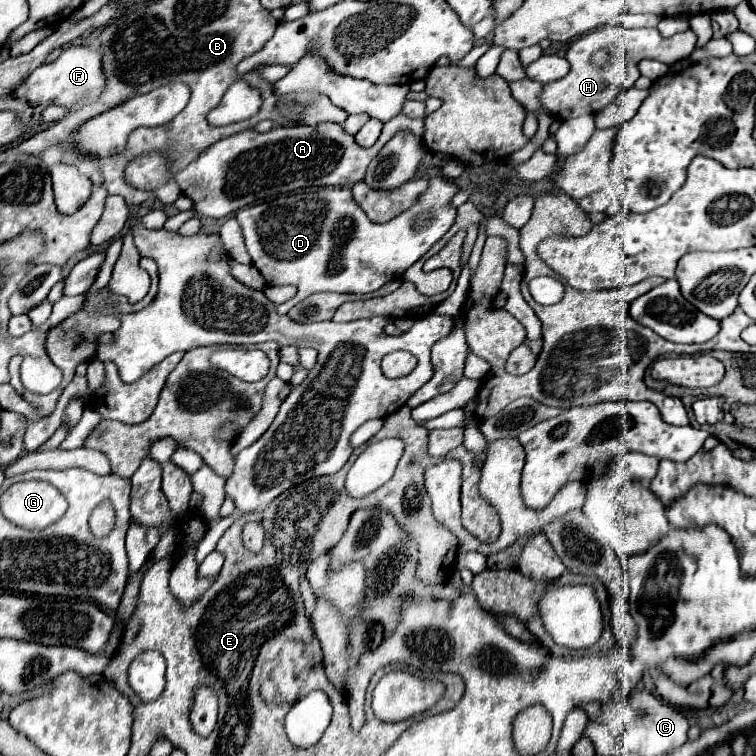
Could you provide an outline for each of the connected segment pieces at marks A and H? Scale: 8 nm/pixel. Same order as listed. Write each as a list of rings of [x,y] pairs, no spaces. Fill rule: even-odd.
[[[396,115],[390,119],[380,139],[372,147],[360,147],[350,133],[346,133],[338,123],[320,123],[316,127],[294,123],[294,125],[278,125],[268,133],[258,131],[242,131],[230,135],[212,147],[204,149],[198,159],[194,159],[188,167],[178,173],[170,173],[168,157],[162,153],[146,153],[134,157],[126,165],[126,183],[142,189],[154,191],[162,183],[168,183],[172,177],[182,193],[192,199],[198,215],[204,217],[226,217],[246,205],[256,203],[258,199],[268,199],[274,195],[290,193],[304,187],[322,187],[322,185],[350,185],[358,183],[366,175],[368,163],[378,155],[384,143],[394,135],[394,131],[412,131],[414,135],[422,135],[422,119],[410,119],[406,115]]]
[[[598,27],[592,33],[586,33],[572,41],[566,59],[570,63],[570,71],[566,77],[546,83],[540,93],[540,103],[542,107],[560,119],[570,119],[578,117],[584,113],[598,113],[602,111],[608,103],[612,103],[624,89],[632,87],[634,81],[640,77],[636,63],[640,59],[656,59],[666,65],[674,65],[682,59],[688,59],[690,53],[694,51],[696,45],[696,35],[690,31],[682,35],[674,35],[670,39],[662,39],[656,29],[624,29],[624,27]],[[608,47],[610,49],[610,61],[604,67],[594,67],[590,63],[590,55],[596,49]]]

